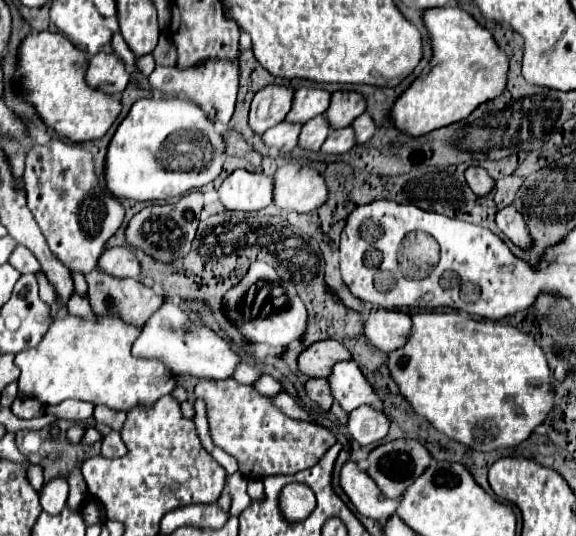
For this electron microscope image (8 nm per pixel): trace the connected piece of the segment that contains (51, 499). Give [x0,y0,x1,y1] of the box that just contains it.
[41,477,69,515]

